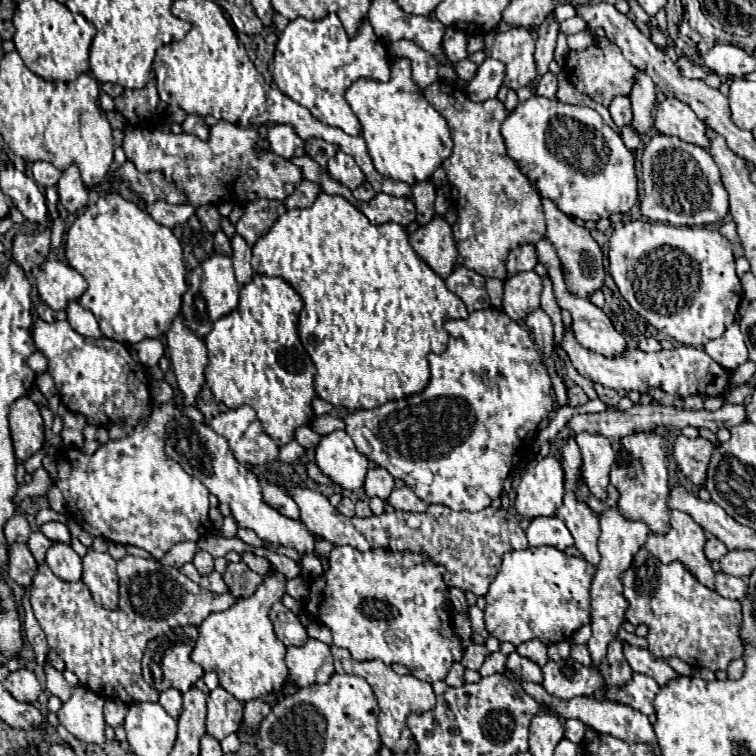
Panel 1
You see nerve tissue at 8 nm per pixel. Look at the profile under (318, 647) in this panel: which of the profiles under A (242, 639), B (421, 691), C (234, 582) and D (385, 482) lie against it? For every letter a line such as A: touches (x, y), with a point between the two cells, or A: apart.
A: touches (286, 664)
B: touches (332, 658)
C: apart
D: apart

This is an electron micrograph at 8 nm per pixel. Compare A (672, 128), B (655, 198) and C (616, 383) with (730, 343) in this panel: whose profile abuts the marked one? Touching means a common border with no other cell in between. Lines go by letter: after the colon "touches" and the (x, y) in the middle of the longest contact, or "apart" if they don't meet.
A: apart
B: apart
C: touches (715, 360)

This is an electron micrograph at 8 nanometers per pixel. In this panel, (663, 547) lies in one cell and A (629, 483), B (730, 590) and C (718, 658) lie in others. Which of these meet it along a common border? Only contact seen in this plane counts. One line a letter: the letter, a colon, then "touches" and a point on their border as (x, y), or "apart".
A: touches (667, 531)
B: touches (714, 581)
C: touches (681, 564)

